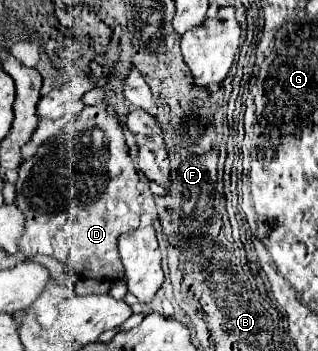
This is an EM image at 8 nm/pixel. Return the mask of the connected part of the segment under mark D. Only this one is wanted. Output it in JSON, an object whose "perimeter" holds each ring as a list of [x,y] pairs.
{"perimeter":[[[84,107],[82,113],[72,119],[64,131],[42,143],[38,151],[22,161],[16,181],[16,205],[26,215],[26,233],[20,239],[20,257],[48,255],[68,265],[84,279],[104,279],[116,281],[124,275],[124,267],[118,255],[118,237],[120,233],[132,231],[138,227],[142,215],[142,205],[138,201],[138,169],[128,153],[124,139],[124,127],[118,121],[118,115],[104,107]]]}

